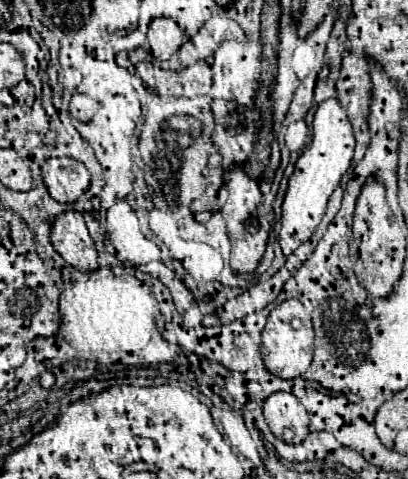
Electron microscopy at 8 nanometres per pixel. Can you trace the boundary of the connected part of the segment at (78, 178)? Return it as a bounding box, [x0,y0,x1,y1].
[44,158,90,202]

